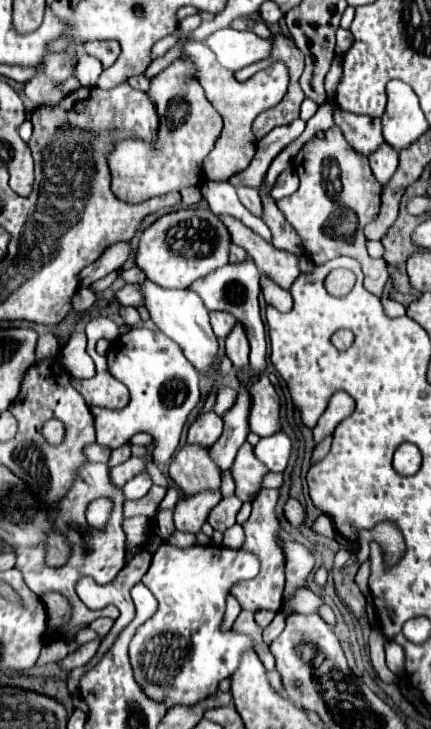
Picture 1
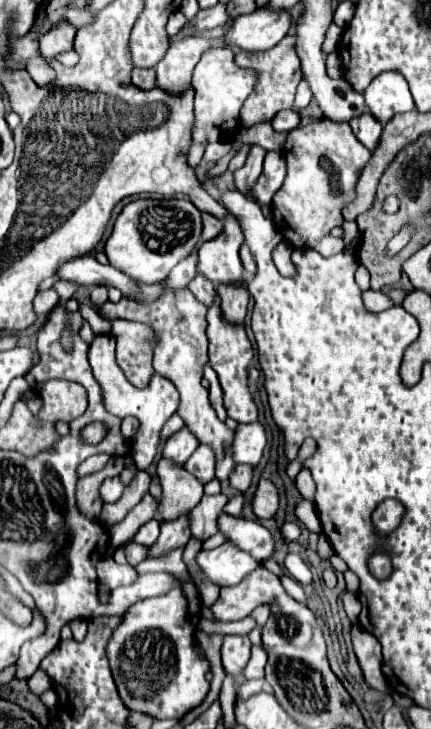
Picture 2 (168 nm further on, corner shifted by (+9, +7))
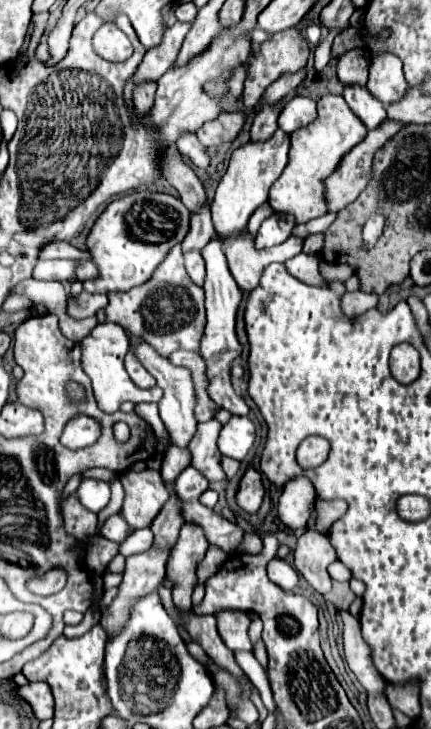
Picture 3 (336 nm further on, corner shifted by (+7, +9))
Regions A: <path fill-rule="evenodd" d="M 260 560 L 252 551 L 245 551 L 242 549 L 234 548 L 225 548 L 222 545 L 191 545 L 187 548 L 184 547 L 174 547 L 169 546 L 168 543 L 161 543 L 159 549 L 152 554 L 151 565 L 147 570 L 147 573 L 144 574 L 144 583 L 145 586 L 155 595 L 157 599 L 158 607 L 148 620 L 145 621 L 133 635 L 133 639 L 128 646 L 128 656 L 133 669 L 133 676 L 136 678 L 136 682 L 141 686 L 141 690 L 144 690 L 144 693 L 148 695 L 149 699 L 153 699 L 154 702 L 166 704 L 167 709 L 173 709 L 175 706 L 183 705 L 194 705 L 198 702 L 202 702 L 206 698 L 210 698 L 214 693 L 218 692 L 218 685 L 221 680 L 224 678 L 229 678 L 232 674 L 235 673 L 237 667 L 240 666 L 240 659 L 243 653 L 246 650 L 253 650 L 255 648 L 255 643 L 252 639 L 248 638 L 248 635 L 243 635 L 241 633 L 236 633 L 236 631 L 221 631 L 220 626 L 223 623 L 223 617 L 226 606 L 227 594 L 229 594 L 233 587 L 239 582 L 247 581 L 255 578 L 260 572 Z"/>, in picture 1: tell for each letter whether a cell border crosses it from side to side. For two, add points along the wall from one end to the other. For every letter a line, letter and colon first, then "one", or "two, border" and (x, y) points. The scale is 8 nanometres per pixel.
A: one

